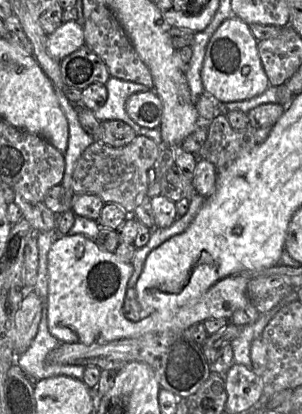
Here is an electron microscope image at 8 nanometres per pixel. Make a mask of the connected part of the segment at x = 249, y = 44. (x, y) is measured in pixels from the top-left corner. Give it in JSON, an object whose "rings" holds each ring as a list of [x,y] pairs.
{"rings":[[[230,17],[220,25],[206,47],[201,79],[205,92],[222,103],[248,100],[269,88],[270,82],[258,52],[258,40],[249,24]]]}

